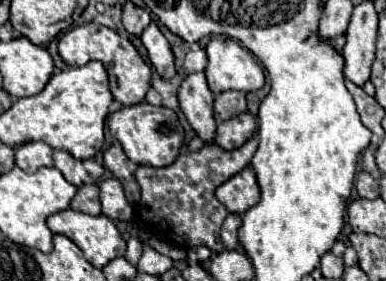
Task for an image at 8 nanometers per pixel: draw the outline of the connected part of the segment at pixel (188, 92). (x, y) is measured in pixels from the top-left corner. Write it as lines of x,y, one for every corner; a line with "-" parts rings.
194,72
184,78
178,88
180,108
204,144
212,144
216,136
214,94
208,88
204,72

